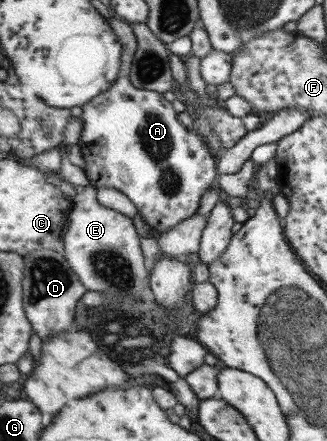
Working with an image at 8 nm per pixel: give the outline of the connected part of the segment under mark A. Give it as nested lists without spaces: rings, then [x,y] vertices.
[[[114,16],[109,19],[113,30],[124,44],[121,55],[121,70],[116,83],[82,109],[84,132],[82,153],[86,162],[86,172],[90,184],[95,188],[111,187],[124,192],[136,205],[139,214],[145,217],[147,224],[153,228],[156,237],[171,228],[179,226],[183,220],[191,218],[199,211],[201,198],[213,186],[217,178],[217,162],[207,148],[205,140],[197,134],[197,130],[189,130],[177,116],[177,110],[169,100],[165,100],[160,92],[137,88],[130,80],[133,57],[139,47],[132,24]]]

